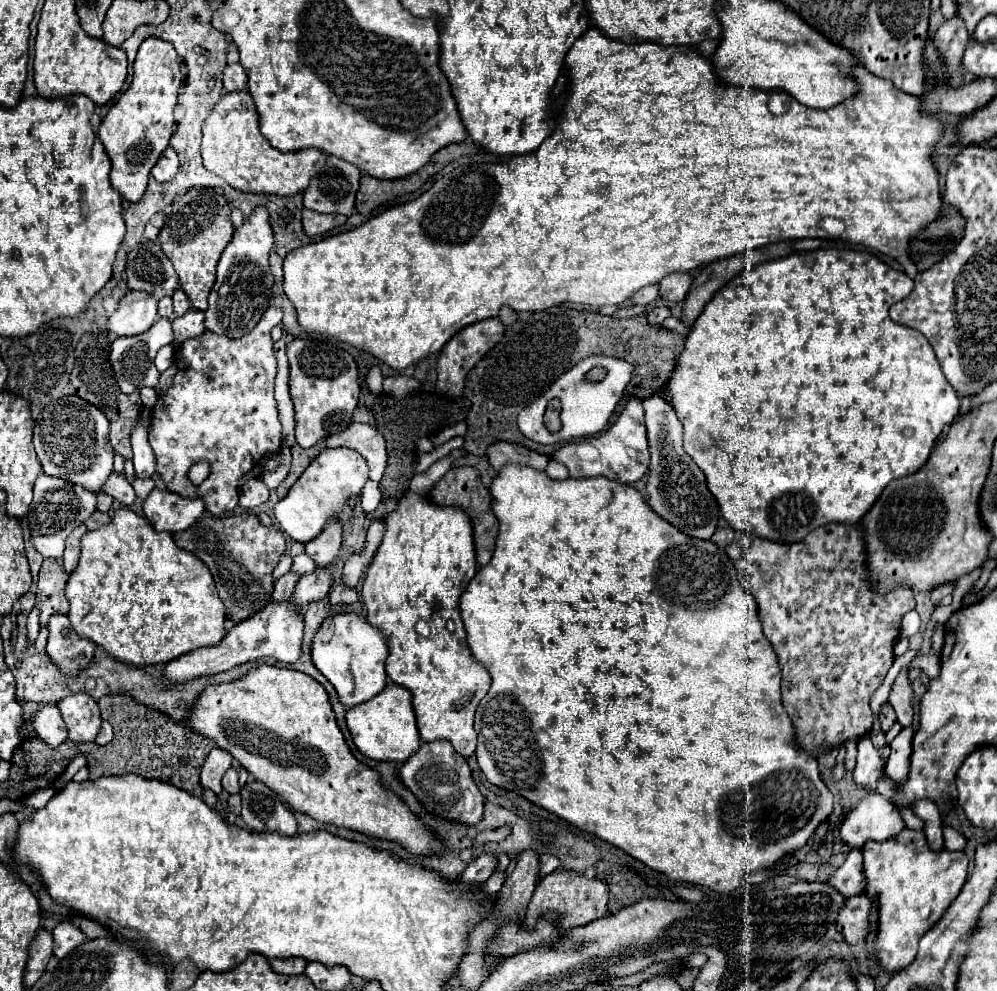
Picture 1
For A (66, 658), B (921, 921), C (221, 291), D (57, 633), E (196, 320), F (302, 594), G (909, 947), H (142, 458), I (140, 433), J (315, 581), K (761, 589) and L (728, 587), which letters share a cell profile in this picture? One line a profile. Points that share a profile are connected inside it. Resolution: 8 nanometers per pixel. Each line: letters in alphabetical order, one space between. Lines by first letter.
A D
B G
C
E
F J
H I
K
L

